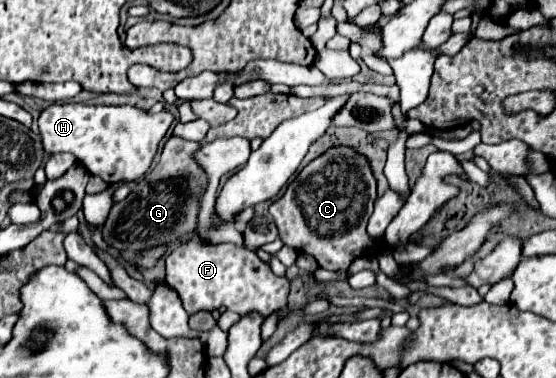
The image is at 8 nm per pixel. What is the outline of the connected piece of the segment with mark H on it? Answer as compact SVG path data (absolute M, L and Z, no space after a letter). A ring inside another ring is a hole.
M69 103L69 105L51 105L39 117L39 129L43 137L43 149L53 153L71 153L77 157L77 163L85 167L91 175L99 175L105 183L131 183L145 175L149 169L153 155L157 153L157 145L167 133L169 125L173 123L175 115L169 111L149 113L133 105L119 105L119 107L105 107L105 105L83 105L83 103Z

